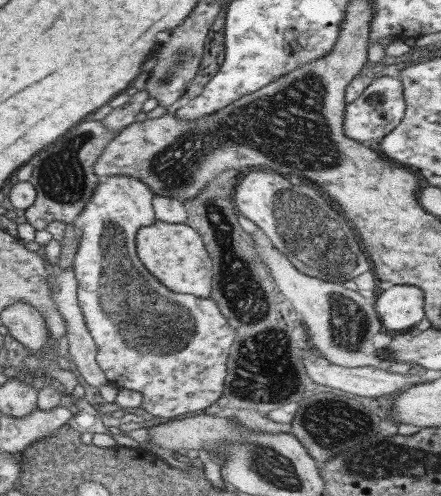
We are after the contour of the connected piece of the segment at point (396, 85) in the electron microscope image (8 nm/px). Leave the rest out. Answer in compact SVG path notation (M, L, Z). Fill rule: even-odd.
M388 72L382 73L364 90L364 93L347 104L346 134L348 138L364 144L364 140L378 140L391 134L406 110L401 81L396 76L389 76Z

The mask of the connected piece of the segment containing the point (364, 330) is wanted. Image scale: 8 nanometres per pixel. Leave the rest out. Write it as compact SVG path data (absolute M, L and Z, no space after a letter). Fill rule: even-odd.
M258 244L257 250L261 256L264 256L266 264L271 268L274 274L277 274L278 284L283 292L290 294L292 300L296 302L296 310L300 312L300 317L308 329L310 340L318 346L322 356L332 364L345 367L357 366L375 366L378 368L387 368L389 363L380 359L376 348L372 345L372 338L383 332L384 326L375 311L373 301L366 302L358 291L346 289L338 282L325 281L316 277L311 277L302 273L297 266L284 256L284 252L273 244L272 247Z

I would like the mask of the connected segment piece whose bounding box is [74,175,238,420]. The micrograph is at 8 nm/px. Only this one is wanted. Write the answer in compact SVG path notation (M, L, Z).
M116 175L103 177L94 198L75 223L80 238L74 269L79 280L79 301L88 328L100 347L98 363L112 384L144 394L142 406L156 417L178 418L188 412L204 410L224 396L230 372L230 355L238 330L220 312L218 302L195 294L176 294L164 286L139 257L140 229L159 222L155 210L156 191L136 177Z

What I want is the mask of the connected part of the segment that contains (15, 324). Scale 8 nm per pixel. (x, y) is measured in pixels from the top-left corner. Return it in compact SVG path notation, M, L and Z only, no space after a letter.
M14 303L1 314L1 318L15 340L22 342L32 352L46 346L46 342L50 340L50 332L54 338L52 329L44 321L43 312L33 304Z

